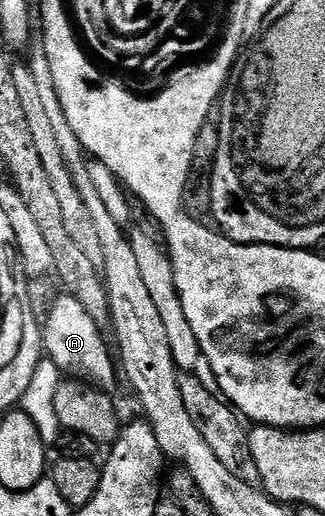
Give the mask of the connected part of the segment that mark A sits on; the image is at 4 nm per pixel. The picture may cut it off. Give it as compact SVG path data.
M72 298L57 300L49 317L43 320L43 352L46 357L54 360L55 366L60 368L66 377L76 378L88 382L101 390L113 390L119 380L119 372L115 367L115 360L109 357L109 348L101 337L102 329L79 306L79 302Z

